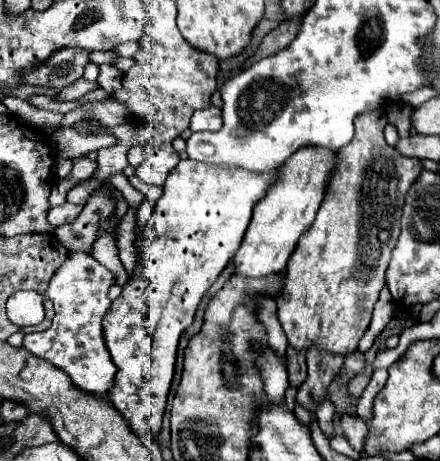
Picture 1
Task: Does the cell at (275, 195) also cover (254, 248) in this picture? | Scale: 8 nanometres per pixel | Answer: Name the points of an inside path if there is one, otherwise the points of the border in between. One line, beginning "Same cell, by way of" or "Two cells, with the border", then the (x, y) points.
Same cell, by way of (260, 219)

